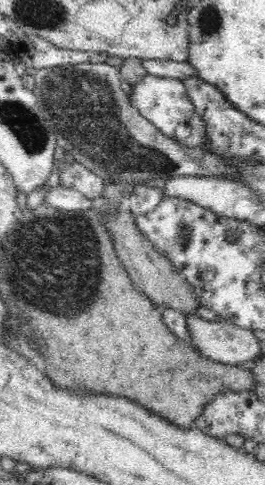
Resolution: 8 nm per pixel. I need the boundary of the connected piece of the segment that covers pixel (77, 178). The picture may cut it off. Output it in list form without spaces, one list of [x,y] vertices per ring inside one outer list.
[[[62,160],[59,171],[59,183],[64,187],[72,188],[86,198],[98,202],[104,196],[105,181],[81,163],[75,161],[73,164],[69,164]]]

